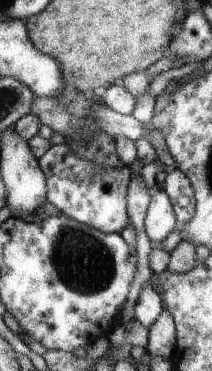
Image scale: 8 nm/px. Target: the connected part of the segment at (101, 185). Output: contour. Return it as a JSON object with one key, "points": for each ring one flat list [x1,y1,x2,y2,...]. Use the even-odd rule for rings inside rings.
{"points":[[67,143,53,145,38,161,47,185,47,202,74,221,104,233,120,233,129,223,127,193,131,169,127,166,93,165,81,159]]}

